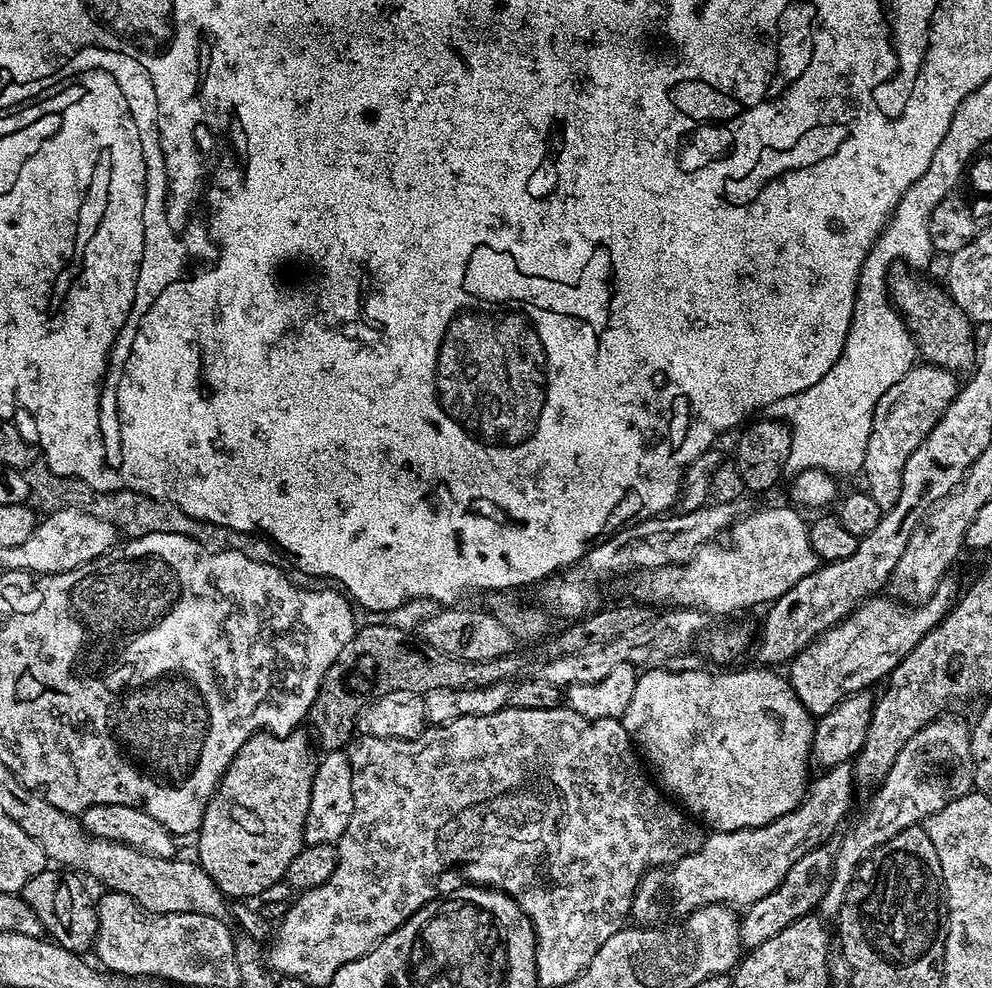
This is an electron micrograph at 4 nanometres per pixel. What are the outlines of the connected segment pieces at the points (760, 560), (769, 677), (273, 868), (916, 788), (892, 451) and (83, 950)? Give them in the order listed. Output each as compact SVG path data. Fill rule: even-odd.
M795 507L760 508L731 525L732 537L725 548L709 542L683 564L667 564L639 573L636 580L637 601L649 606L694 608L709 614L740 612L755 604L771 605L790 586L802 582L806 574L816 571L818 561L810 546L808 524Z
M755 666L756 668L744 668L741 672L736 670L720 670L717 676L711 676L708 672L667 672L668 668L653 667L651 670L641 671L637 678L637 685L634 686L634 694L630 694L628 705L624 708L622 723L624 729L632 737L637 745L644 744L644 752L648 755L650 763L656 767L657 781L664 780L663 787L669 793L677 796L675 799L697 821L709 824L709 829L717 832L737 832L743 828L760 828L776 820L782 814L792 812L806 795L806 789L810 783L808 768L810 769L810 757L812 754L812 733L814 731L814 717L802 706L802 702L792 691L791 687L782 683L782 676L779 671L768 666Z
M297 730L289 736L257 732L234 754L215 794L208 799L198 829L198 863L228 898L256 898L262 890L281 883L286 866L305 845L306 810L318 763L317 757L312 757L313 741L305 732ZM212 836L228 836L232 844L215 848Z
M940 720L929 722L902 746L890 774L880 787L871 793L868 809L860 816L860 821L848 832L844 841L839 841L836 861L832 867L832 880L818 905L821 917L839 917L848 888L856 877L856 870L878 846L890 842L894 834L919 825L932 813L937 812L952 800L957 800L973 791L972 782L972 737L969 725L960 720Z
M927 362L917 363L876 404L870 438L866 442L866 458L862 469L863 487L882 506L898 502L902 486L902 470L906 458L918 450L918 446L930 434L930 430L942 418L958 391L958 376L946 368L937 368Z
M45 870L38 873L22 890L22 897L41 920L43 931L55 943L69 948L77 954L88 954L96 943L96 932L100 929L100 918L94 896L80 885L81 877L71 870Z

